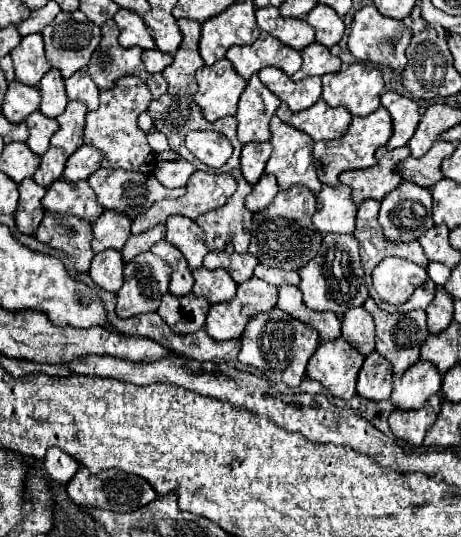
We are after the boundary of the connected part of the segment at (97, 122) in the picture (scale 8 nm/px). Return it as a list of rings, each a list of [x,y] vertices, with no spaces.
[[[126,75],[124,79],[116,81],[114,87],[100,91],[100,107],[86,115],[86,129],[84,129],[84,143],[94,145],[102,151],[102,167],[106,169],[130,169],[152,173],[156,165],[156,155],[148,147],[146,133],[138,127],[138,115],[146,111],[152,95],[146,83],[140,77]]]

